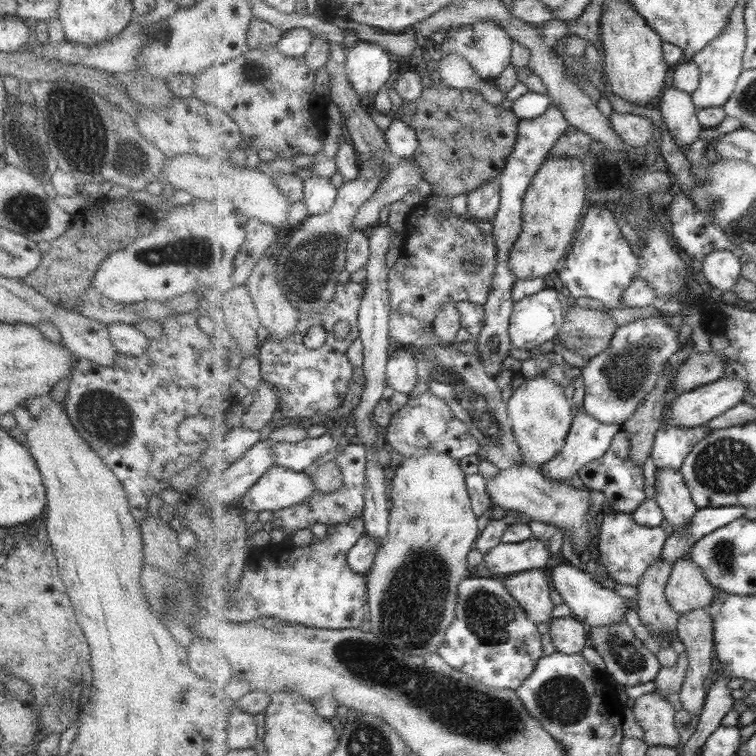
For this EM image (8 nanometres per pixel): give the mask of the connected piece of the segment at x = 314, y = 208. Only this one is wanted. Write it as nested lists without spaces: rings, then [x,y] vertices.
[[[312,175],[304,180],[304,203],[309,216],[328,212],[337,200],[338,188],[329,177]]]

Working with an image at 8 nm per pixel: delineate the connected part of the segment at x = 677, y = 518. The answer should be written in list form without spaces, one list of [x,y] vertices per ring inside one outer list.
[[[669,468],[657,469],[654,486],[655,499],[663,510],[666,522],[672,525],[673,531],[689,530],[700,507],[694,502],[684,475]]]

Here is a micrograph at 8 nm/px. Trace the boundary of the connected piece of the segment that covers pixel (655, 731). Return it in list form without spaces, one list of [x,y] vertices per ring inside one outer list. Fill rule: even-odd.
[[[653,692],[643,694],[632,708],[637,723],[650,745],[663,745],[680,749],[681,735],[675,725],[677,711],[665,696]]]

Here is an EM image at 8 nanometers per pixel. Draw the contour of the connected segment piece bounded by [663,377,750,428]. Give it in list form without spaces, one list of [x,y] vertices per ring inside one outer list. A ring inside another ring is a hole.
[[[723,377],[715,382],[705,386],[700,386],[696,390],[684,392],[678,395],[673,404],[666,408],[664,413],[665,423],[671,423],[672,426],[681,426],[682,428],[695,428],[711,423],[715,418],[721,417],[721,414],[743,402],[743,398],[749,394],[749,383],[741,377]]]

